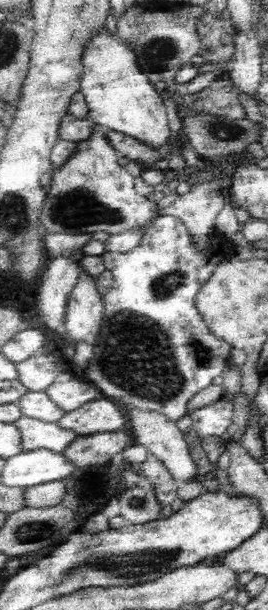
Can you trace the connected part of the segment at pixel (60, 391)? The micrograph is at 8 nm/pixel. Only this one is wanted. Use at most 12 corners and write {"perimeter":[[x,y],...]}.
{"perimeter":[[83,377],[52,383],[46,393],[72,412],[104,396]]}

